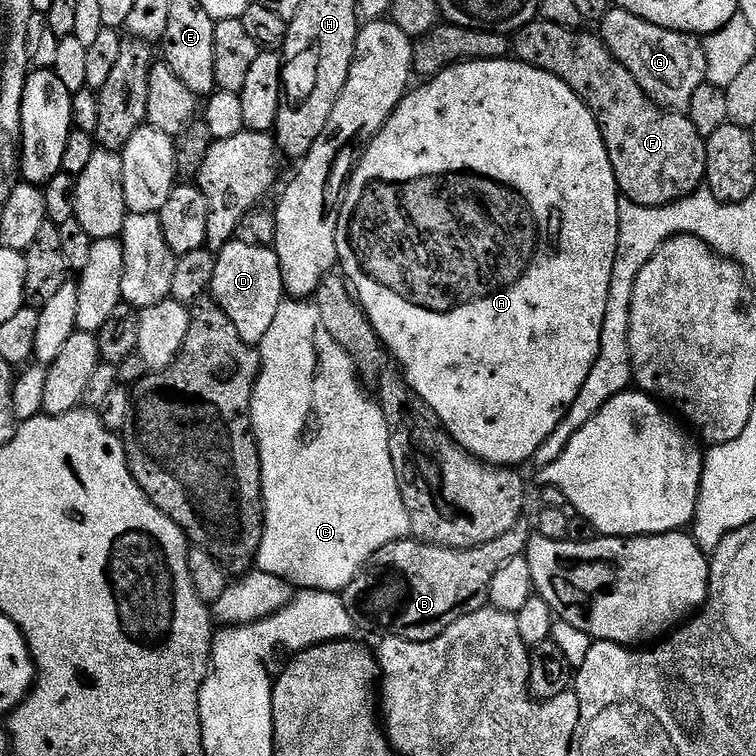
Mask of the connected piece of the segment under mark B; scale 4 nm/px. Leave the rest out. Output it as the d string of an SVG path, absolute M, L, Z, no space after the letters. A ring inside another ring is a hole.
M517 526L502 534L502 538L494 538L494 542L486 542L479 548L443 548L437 544L425 544L423 540L415 538L395 540L382 546L382 550L378 550L361 568L342 593L346 614L350 614L353 629L380 632L381 637L397 636L414 642L433 640L454 622L458 622L458 618L474 614L489 603L490 582L494 582L494 574L498 574L498 570L502 570L510 558L518 558L527 553L529 535L529 529Z

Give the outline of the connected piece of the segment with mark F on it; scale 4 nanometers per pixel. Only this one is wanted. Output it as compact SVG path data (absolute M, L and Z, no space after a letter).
M537 18L511 37L510 48L515 59L538 70L546 70L554 74L554 78L562 78L562 82L566 82L566 86L570 86L570 90L574 90L574 94L586 102L598 122L598 130L602 130L602 142L606 142L606 154L610 154L610 166L614 166L614 178L623 199L643 208L657 208L691 196L705 183L706 140L702 134L698 134L687 114L671 112L669 108L656 105L644 93L642 86L638 86L634 74L630 74L630 70L626 70L626 66L622 66L614 54L610 54L595 31L584 31Z

